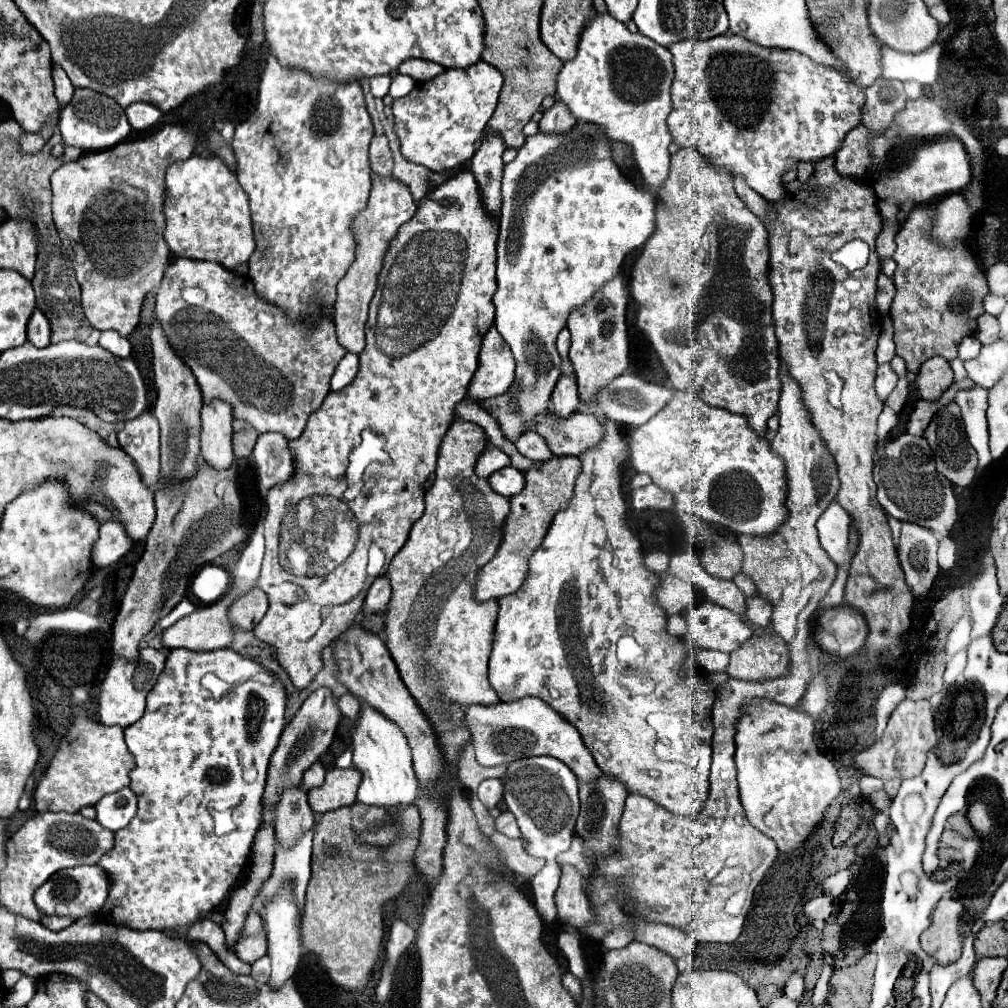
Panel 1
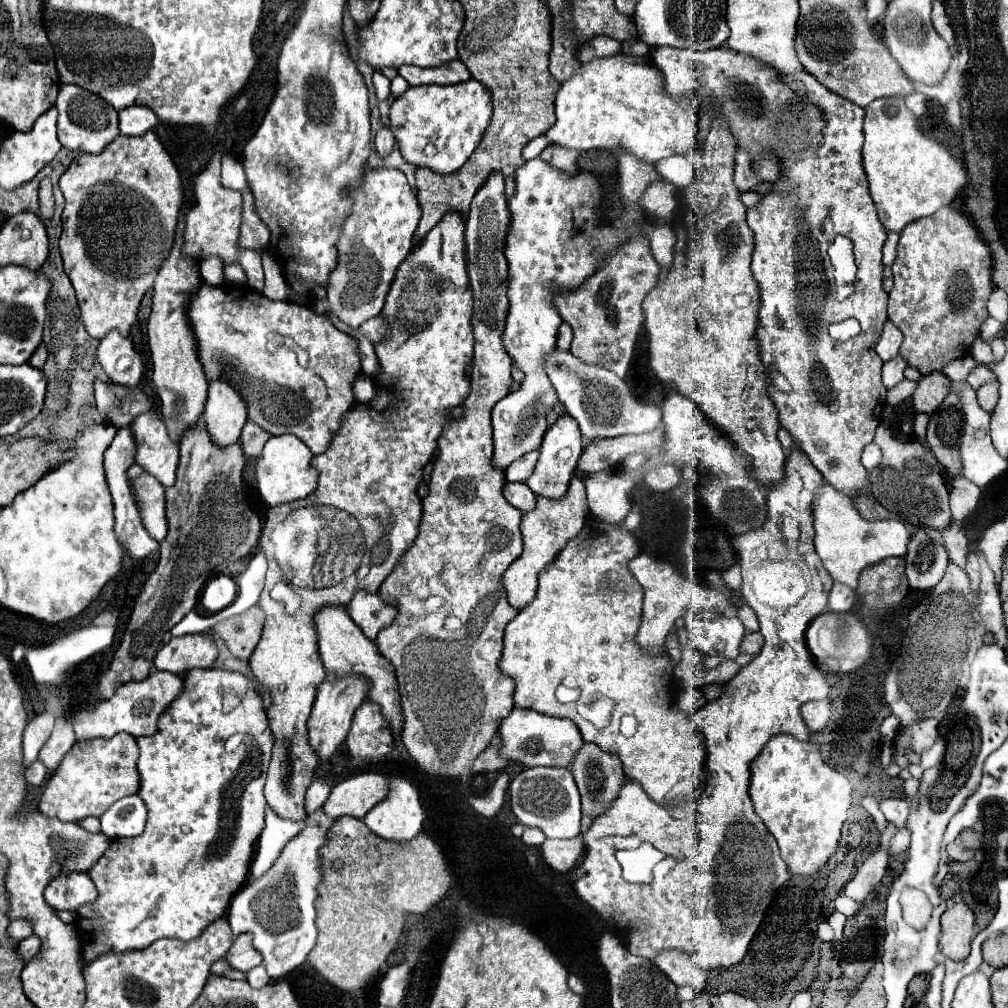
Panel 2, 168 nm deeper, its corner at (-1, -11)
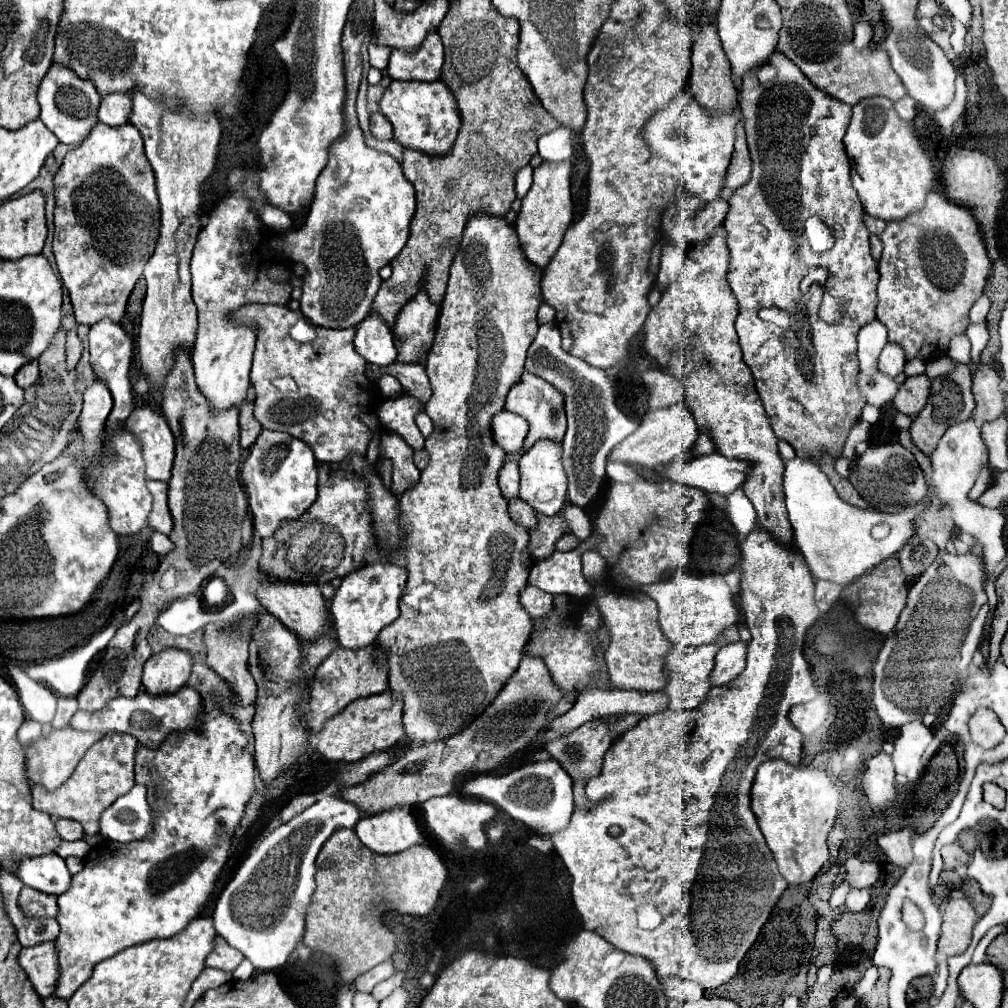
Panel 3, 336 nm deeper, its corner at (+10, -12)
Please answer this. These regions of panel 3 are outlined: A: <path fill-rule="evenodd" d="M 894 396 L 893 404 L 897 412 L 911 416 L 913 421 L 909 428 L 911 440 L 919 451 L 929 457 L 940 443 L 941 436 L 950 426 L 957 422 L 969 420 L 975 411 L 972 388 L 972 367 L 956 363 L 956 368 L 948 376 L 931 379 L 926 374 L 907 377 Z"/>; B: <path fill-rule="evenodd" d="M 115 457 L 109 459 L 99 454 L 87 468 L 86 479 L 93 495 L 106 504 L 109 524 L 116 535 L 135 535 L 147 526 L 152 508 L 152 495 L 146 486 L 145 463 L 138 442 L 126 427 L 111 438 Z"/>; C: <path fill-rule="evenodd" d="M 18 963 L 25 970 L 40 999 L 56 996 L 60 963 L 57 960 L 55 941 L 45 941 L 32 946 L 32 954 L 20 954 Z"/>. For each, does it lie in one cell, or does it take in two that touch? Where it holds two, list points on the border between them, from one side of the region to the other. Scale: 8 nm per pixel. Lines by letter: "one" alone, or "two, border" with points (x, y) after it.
A: two, border (931, 379), (929, 395), (923, 408), (914, 419)
B: one
C: one

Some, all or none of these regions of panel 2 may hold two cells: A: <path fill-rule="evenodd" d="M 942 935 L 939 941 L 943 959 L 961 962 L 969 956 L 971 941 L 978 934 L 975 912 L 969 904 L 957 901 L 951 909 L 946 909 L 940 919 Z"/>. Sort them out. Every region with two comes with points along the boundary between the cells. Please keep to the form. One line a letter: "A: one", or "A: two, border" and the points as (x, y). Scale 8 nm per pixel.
A: one

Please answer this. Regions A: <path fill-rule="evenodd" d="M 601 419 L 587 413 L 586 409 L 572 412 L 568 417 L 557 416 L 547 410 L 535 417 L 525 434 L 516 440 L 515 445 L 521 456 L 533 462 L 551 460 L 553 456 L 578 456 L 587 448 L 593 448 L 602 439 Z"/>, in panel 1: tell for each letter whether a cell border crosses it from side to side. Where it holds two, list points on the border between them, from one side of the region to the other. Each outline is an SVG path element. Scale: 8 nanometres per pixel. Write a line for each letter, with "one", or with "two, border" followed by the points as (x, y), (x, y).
A: two, border (527, 430), (535, 431), (554, 455)

